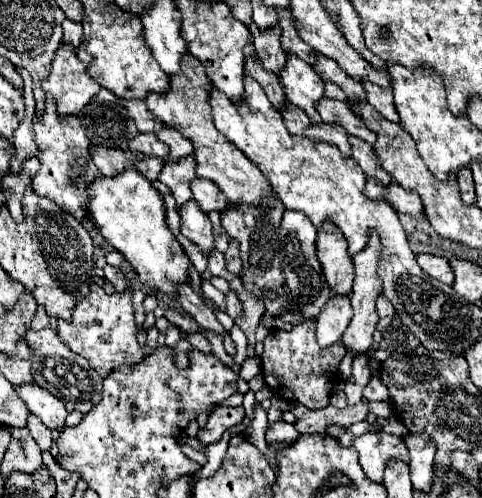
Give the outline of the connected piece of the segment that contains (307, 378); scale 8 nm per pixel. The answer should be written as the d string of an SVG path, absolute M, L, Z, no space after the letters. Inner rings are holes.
M314 322L298 324L292 330L272 328L264 340L262 352L262 376L266 386L288 402L300 402L302 406L314 408L314 404L322 404L330 400L332 382L338 378L338 364L344 358L346 348L336 342L334 346L320 348L314 336Z

